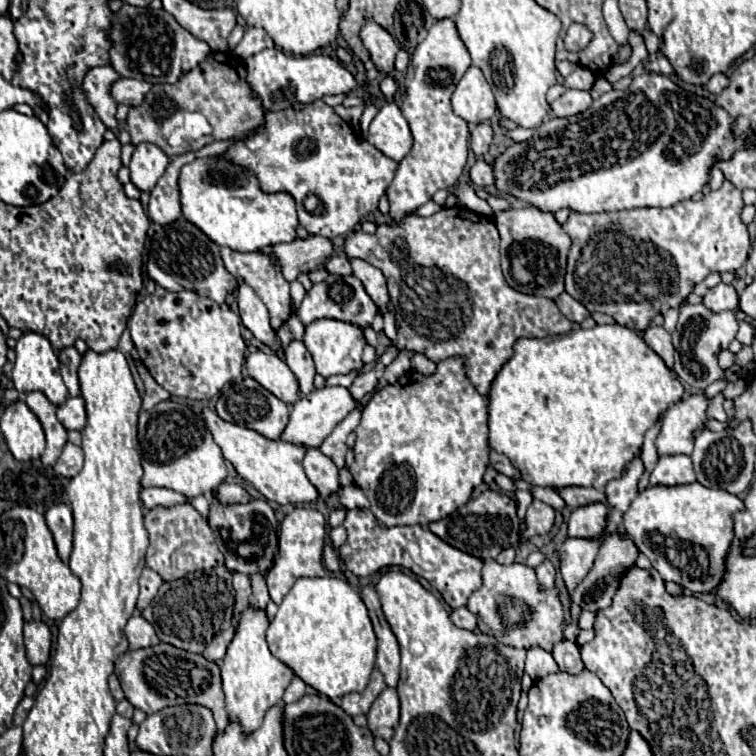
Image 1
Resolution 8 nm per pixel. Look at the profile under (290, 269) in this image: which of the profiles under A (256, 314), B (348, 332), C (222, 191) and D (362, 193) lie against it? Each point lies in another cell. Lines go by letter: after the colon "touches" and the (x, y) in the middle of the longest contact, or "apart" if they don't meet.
A: apart
B: apart
C: touches (282, 242)
D: touches (321, 235)

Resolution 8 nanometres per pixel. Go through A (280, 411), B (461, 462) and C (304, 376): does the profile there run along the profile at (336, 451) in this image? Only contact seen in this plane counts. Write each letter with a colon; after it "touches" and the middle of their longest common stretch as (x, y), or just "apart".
A: apart
B: touches (359, 421)
C: apart

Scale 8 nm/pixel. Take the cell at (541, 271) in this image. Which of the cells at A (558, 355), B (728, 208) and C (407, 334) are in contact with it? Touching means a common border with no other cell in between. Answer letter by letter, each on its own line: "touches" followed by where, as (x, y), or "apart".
A: apart
B: touches (567, 255)
C: touches (502, 270)

